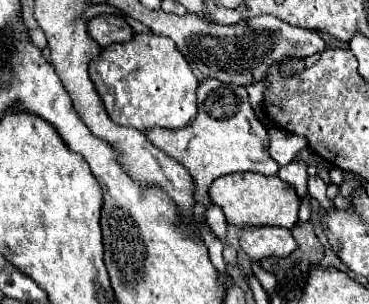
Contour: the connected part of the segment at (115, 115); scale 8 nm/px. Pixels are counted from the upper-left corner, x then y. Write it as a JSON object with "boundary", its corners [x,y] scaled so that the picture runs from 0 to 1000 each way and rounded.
{"boundary":[[[366,109],[344,141],[279,155],[263,194],[241,201],[241,253],[285,345],[290,378],[317,411],[393,431],[404,418],[485,424],[534,378],[534,253],[480,168],[480,148],[442,115]]]}

